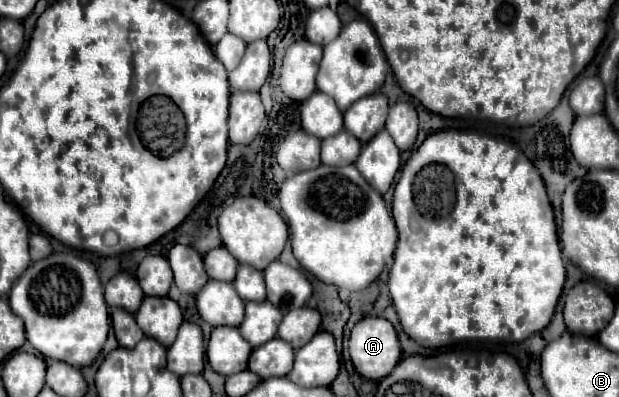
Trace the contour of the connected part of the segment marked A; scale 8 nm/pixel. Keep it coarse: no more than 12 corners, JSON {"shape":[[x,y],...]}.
{"shape":[[384,317],[350,333],[350,357],[366,379],[386,377],[400,343]]}

